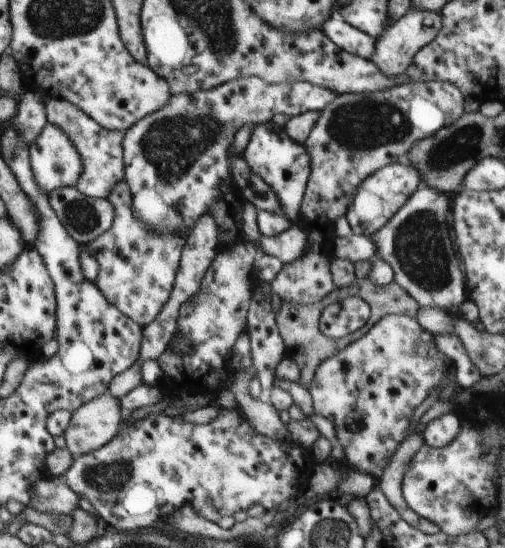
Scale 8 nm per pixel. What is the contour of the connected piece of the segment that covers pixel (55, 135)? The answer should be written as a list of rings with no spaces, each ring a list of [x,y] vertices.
[[[47,123],[36,141],[29,146],[30,167],[37,185],[49,196],[51,191],[61,187],[74,187],[83,172],[82,158],[69,134],[57,125]]]

